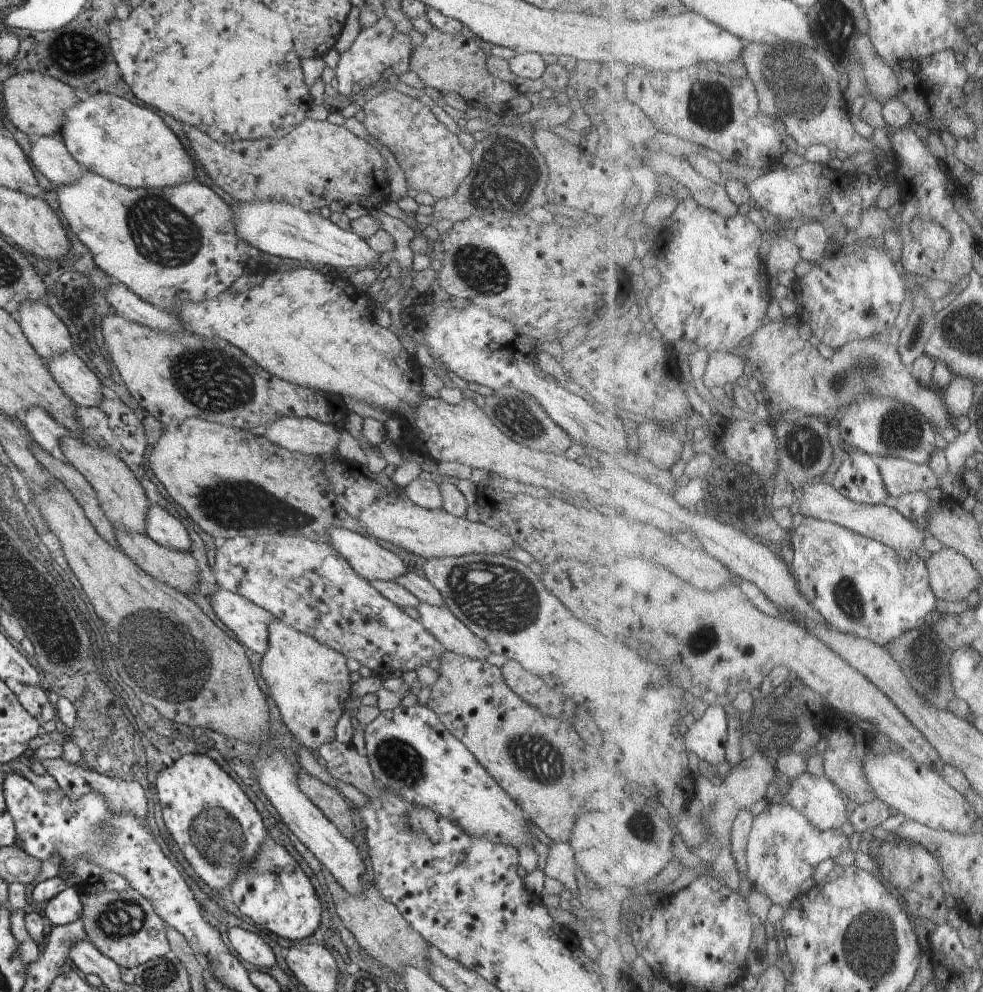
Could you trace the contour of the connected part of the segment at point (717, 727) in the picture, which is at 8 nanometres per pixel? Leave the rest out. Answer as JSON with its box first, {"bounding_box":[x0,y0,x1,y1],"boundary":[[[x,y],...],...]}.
{"bounding_box":[687,705,730,765],"boundary":[[[712,705],[704,720],[688,730],[687,746],[701,759],[717,765],[728,760],[730,714],[724,705]]]}

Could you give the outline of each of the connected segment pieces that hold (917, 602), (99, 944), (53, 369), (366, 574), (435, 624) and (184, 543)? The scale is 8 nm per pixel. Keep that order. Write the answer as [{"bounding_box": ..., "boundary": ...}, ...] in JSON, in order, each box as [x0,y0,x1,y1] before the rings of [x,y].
[{"bounding_box":[792,516,941,647],"boundary":[[[805,516],[795,534],[792,570],[799,579],[800,588],[840,632],[887,647],[906,632],[924,626],[928,615],[940,606],[941,598],[932,584],[930,564],[914,550],[901,551],[840,523],[816,516]]]},{"bounding_box":[81,888,170,969],"boundary":[[[130,888],[124,892],[104,890],[98,894],[81,895],[82,914],[87,939],[105,956],[121,967],[135,969],[137,966],[160,958],[170,952],[166,936],[168,924],[148,902],[147,896],[140,896]]]},{"bounding_box":[45,352,102,408],"boundary":[[[64,352],[45,362],[54,380],[76,405],[92,408],[102,404],[100,379],[75,352]]]},{"bounding_box":[329,528,410,583],"boundary":[[[331,528],[329,533],[332,548],[348,561],[356,574],[370,582],[396,583],[410,570],[399,556],[380,546],[375,538],[343,528]]]},{"bounding_box":[417,601,492,661],"boundary":[[[420,601],[417,610],[422,626],[447,651],[485,661],[492,654],[488,644],[464,626],[448,607],[438,608]]]},{"bounding_box":[146,504,192,552],"boundary":[[[152,504],[148,508],[148,522],[146,524],[148,524],[146,526],[147,535],[160,546],[176,550],[176,552],[191,552],[192,541],[186,534],[186,528],[166,509]]]}]

